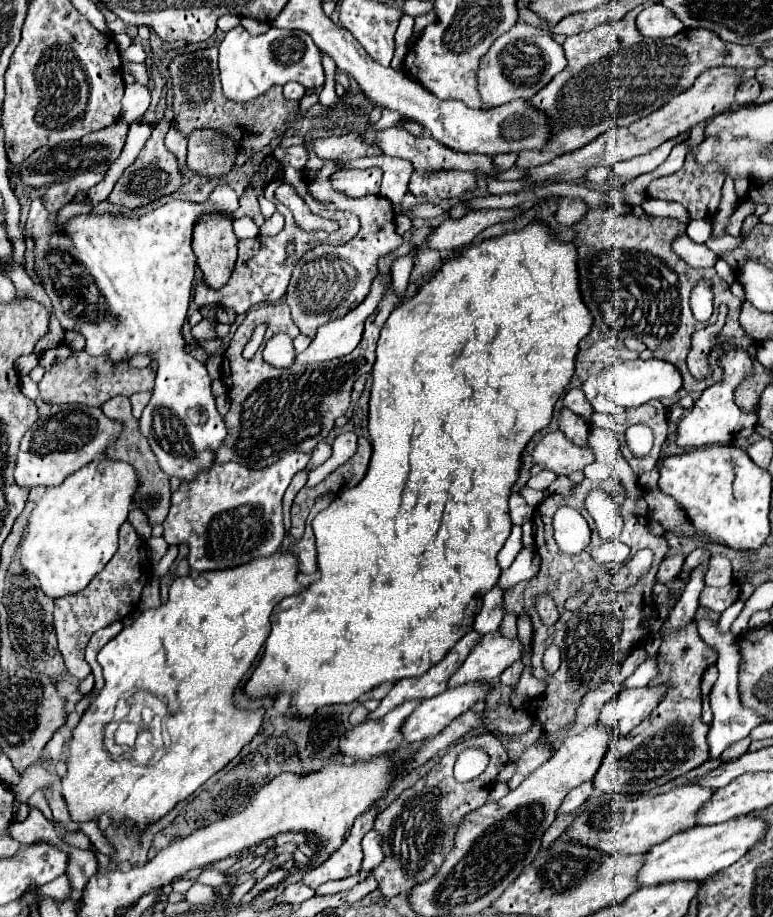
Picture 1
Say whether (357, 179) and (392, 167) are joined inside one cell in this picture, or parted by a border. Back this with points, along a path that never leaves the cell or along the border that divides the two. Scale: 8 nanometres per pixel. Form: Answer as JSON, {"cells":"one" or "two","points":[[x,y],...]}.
{"cells":"two","points":[[342,167],[344,169],[381,169],[383,171],[383,179],[379,195]]}

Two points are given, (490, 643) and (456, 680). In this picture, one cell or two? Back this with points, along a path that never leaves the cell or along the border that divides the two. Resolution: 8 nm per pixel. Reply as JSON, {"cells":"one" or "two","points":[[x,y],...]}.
{"cells":"one","points":[[488,656],[472,658]]}

